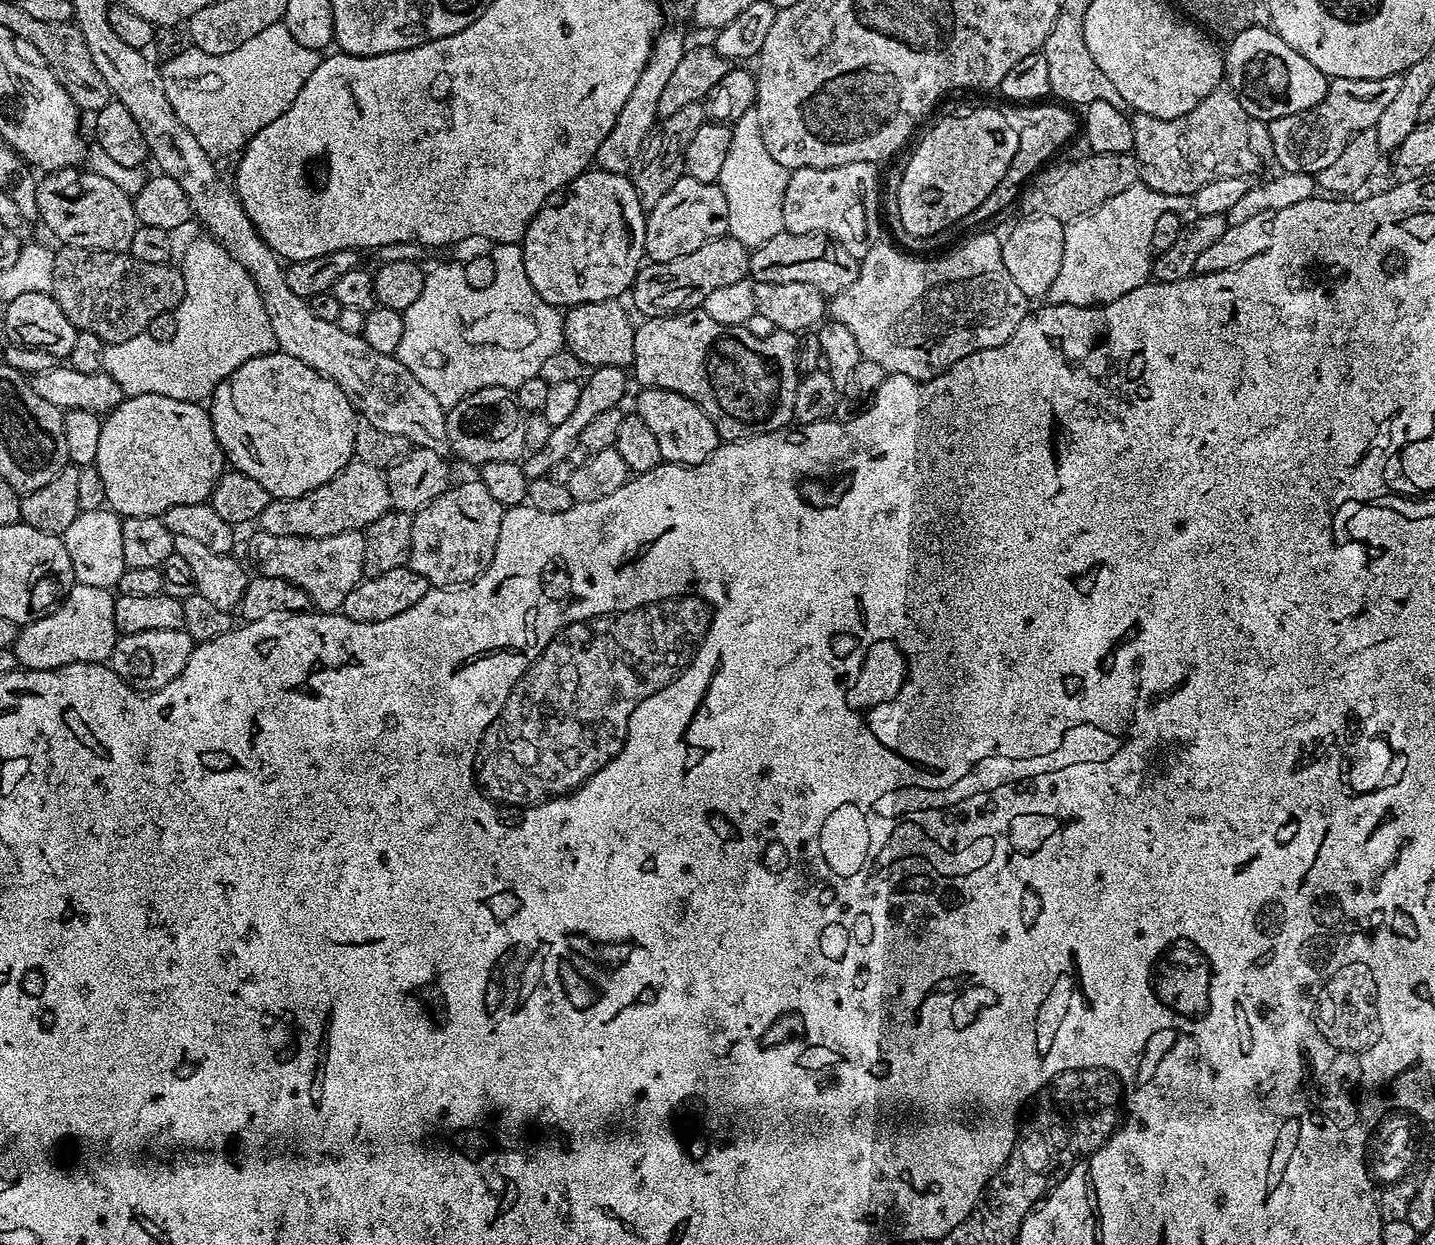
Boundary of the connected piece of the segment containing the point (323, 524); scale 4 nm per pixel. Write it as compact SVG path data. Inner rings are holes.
M353 458L344 469L338 474L334 474L334 478L330 478L330 482L326 482L298 498L269 499L266 510L262 510L260 515L258 528L259 531L266 534L278 534L282 538L294 538L295 536L326 538L334 534L358 532L366 529L370 526L370 522L378 522L378 518L382 518L382 514L386 514L391 508L390 486L388 485L387 475L381 469Z

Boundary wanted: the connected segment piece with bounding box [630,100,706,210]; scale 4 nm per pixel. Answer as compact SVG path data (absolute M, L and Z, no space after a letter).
M695 100L682 106L682 110L663 117L653 128L630 173L631 182L638 190L644 209L651 210L654 206L658 206L658 198L662 198L662 194L666 194L666 190L670 190L670 186L674 186L674 182L678 182L678 178L685 175L686 146L690 146L698 126L702 126L705 122L704 105L701 101Z

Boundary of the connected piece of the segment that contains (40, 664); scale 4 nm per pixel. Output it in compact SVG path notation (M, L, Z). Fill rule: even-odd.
M73 583L67 596L42 618L23 625L11 650L24 670L54 670L74 662L99 664L112 655L118 639L114 622L116 596L102 586Z

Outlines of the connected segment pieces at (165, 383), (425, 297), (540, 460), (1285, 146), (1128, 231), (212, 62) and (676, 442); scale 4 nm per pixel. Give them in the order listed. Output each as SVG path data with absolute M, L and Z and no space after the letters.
M213 238L196 240L184 252L184 261L179 261L180 273L184 276L184 297L176 313L176 333L170 342L158 342L148 335L135 336L126 342L110 344L104 350L102 371L124 391L125 397L138 394L162 394L166 398L204 402L212 391L238 366L250 362L250 358L265 356L277 347L266 306L260 297L254 278L231 253Z
M497 244L494 248L494 259L496 262L496 282L486 286L486 290L474 290L468 285L463 263L436 264L432 269L429 267L424 277L422 294L418 294L418 298L402 313L404 317L402 342L398 342L398 350L394 355L397 360L402 362L402 366L406 366L410 370L410 374L414 374L414 378L418 378L418 382L422 382L422 386L426 386L426 390L430 390L430 394L434 394L434 398L438 398L438 402L446 410L455 406L462 398L466 398L483 388L511 388L515 390L518 386L522 386L522 382L526 382L526 378L534 378L540 374L542 362L546 362L546 358L550 358L550 354L559 352L565 347L564 318L561 309L547 304L538 294L538 290L534 290L534 286L530 286L530 278L526 278L523 247L520 244Z
M614 366L592 368L591 371L587 373L586 379L583 381L580 393L578 394L578 403L575 404L574 410L566 418L566 422L558 422L558 426L554 426L550 430L550 439L541 449L528 452L527 455L523 457L522 467L528 481L534 478L548 476L553 466L558 462L569 459L569 457L573 455L572 448L574 452L574 449L578 445L578 434L582 434L582 429L584 429L596 415L615 408L621 403L620 399L623 398L624 391L628 388L628 380L630 384L629 373L623 368L615 368Z
M1387 76L1386 78L1335 78L1329 83L1326 90L1326 98L1322 98L1322 102L1318 102L1318 106L1310 106L1310 110L1302 110L1298 114L1286 114L1286 118L1274 118L1267 121L1266 128L1268 128L1268 140L1272 143L1272 156L1281 165L1279 166L1285 172L1311 172L1317 174L1318 172L1325 170L1326 166L1332 165L1337 161L1338 154L1342 150L1346 149L1346 144L1350 142L1359 132L1366 131L1368 129L1375 129L1378 117L1381 116L1382 110L1386 110L1386 106L1389 102L1394 102L1394 97L1398 94L1398 89L1402 86L1400 76Z
M1137 182L1122 190L1122 194L1114 194L1102 206L1098 206L1085 216L1070 220L1064 226L1064 249L1062 250L1062 266L1058 269L1058 278L1050 285L1046 297L1048 304L1069 304L1079 308L1095 308L1114 302L1130 290L1138 290L1138 286L1149 283L1154 253L1152 239L1154 238L1154 225L1162 214L1191 213L1193 211L1192 197L1182 194L1162 194L1158 190L1150 190L1144 184Z
M284 23L266 26L238 50L211 56L188 46L185 52L169 58L160 68L160 77L182 126L198 138L213 158L239 153L258 130L270 126L298 98L298 90L320 65L321 53L294 42Z
M661 388L639 389L636 396L635 415L646 422L646 427L654 434L658 441L661 461L670 464L701 464L716 453L722 441L716 432L714 422L690 398L682 394L674 394L674 390Z

